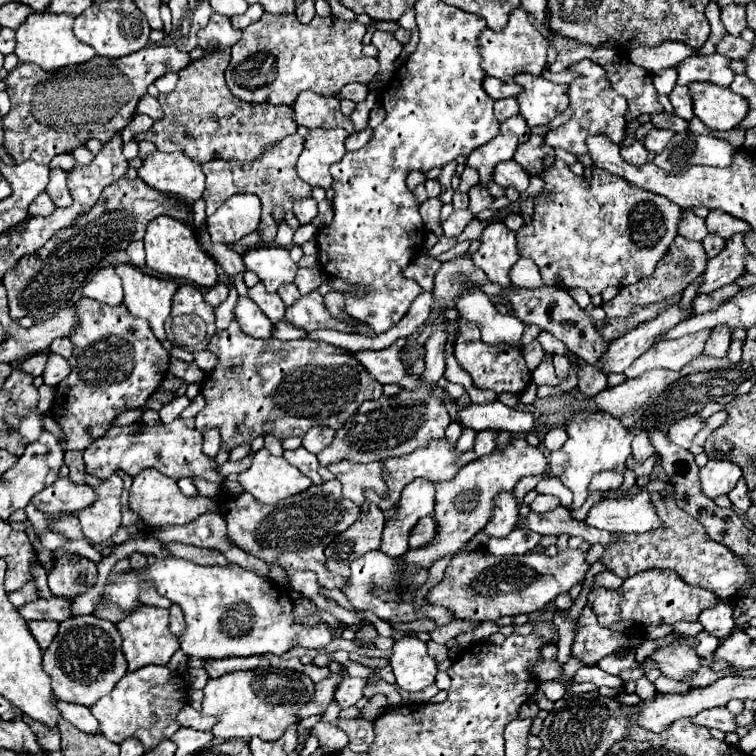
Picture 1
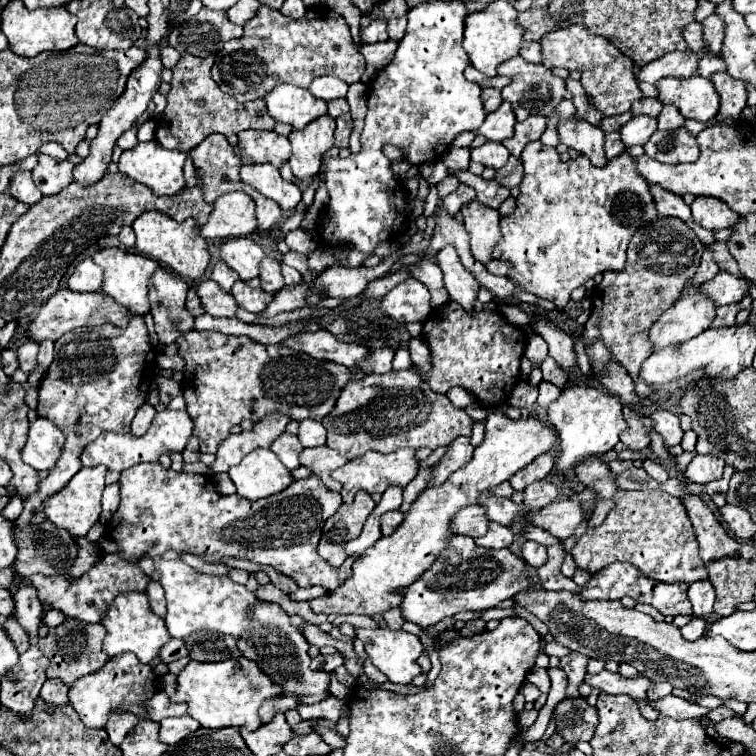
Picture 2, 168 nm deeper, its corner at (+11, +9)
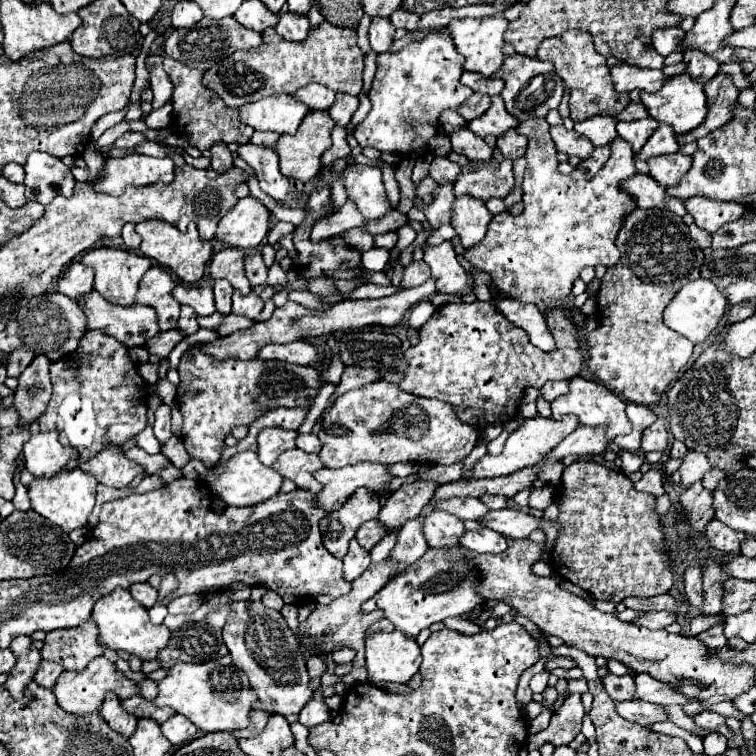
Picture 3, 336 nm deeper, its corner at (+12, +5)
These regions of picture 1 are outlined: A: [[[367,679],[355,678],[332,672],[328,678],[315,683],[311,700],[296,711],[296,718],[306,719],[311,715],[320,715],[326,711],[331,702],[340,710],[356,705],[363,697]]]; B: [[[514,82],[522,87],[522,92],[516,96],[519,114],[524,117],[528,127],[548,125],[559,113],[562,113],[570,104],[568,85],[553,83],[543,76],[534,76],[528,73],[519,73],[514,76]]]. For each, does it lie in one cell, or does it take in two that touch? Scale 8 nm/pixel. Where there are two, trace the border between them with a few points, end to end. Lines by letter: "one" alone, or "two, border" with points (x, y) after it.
A: two, border (345, 675), (335, 686), (332, 696), (333, 701)
B: one

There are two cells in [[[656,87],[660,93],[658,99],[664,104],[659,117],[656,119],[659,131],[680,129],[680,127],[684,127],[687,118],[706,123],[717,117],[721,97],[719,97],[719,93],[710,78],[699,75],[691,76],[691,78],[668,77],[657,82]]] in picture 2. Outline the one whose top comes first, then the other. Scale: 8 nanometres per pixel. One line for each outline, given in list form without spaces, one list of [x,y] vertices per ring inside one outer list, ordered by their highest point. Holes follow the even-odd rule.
[[[691,76],[691,78],[662,78],[657,82],[659,101],[673,105],[681,111],[685,119],[709,122],[717,117],[721,97],[710,78]]]
[[[663,105],[658,121],[659,131],[671,131],[684,127],[685,117],[682,116],[681,111],[673,105]]]

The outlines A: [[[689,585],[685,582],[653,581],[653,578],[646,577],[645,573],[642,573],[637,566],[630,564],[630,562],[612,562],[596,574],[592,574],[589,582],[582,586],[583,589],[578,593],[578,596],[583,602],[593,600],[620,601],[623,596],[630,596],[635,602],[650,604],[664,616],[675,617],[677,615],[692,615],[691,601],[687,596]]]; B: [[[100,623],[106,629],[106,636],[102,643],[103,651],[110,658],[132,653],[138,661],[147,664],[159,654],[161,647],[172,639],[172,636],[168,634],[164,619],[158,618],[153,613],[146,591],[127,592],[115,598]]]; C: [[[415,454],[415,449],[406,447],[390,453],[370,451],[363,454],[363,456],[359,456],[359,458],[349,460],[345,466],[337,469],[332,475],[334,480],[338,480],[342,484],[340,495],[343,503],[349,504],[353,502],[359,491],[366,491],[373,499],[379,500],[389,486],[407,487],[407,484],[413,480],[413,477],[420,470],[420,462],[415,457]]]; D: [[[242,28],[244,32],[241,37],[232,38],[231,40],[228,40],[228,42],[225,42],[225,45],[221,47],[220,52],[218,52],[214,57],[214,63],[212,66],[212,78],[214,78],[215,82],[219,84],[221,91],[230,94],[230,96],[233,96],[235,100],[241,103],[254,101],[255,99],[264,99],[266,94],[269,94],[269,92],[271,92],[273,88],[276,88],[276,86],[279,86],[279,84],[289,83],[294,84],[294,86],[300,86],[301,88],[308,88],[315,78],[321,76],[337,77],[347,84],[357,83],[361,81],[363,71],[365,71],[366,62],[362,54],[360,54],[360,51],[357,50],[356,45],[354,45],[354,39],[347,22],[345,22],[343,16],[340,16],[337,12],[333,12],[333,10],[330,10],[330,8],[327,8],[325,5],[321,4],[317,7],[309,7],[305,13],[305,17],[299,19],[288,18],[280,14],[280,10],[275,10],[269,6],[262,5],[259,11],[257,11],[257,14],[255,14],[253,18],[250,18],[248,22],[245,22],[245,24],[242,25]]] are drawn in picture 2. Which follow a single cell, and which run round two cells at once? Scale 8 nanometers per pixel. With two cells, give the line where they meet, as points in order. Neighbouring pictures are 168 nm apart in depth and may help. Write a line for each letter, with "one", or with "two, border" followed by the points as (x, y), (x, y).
A: one
B: one
C: one
D: one

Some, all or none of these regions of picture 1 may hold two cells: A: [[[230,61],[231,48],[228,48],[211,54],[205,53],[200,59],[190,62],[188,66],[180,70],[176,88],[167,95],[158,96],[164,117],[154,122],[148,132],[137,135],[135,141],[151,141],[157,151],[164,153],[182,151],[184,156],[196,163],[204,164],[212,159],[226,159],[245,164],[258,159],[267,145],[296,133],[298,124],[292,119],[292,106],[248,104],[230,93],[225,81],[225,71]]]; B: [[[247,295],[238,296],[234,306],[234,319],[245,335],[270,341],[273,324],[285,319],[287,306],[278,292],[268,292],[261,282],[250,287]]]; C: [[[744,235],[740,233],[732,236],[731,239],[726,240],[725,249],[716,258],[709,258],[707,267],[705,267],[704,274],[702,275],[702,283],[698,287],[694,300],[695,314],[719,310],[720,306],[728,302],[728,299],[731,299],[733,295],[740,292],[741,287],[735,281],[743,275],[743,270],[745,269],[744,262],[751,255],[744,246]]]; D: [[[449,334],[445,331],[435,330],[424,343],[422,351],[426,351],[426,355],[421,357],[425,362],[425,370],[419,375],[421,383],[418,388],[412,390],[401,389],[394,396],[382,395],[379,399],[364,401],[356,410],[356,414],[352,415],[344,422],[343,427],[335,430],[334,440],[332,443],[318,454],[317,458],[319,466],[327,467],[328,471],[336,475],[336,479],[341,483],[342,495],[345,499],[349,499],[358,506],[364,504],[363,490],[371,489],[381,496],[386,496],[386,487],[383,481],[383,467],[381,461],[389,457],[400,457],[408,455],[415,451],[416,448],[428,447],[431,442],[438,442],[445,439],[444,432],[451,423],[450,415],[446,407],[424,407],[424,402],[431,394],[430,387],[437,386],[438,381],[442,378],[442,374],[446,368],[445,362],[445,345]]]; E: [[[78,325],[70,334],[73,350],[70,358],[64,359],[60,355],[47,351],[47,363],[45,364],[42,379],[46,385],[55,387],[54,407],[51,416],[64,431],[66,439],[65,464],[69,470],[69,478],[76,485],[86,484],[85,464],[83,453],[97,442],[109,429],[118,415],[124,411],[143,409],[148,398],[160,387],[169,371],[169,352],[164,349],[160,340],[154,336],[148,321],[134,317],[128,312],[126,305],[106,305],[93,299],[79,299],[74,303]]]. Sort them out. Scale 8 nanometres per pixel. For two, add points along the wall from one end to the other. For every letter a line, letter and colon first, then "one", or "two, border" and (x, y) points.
A: one
B: two, border (248, 296), (259, 310), (273, 323)
C: two, border (734, 282), (715, 289), (696, 297)
D: two, border (380, 462), (356, 463), (343, 459), (332, 462), (327, 467)
E: two, border (68, 360), (68, 374), (55, 388)

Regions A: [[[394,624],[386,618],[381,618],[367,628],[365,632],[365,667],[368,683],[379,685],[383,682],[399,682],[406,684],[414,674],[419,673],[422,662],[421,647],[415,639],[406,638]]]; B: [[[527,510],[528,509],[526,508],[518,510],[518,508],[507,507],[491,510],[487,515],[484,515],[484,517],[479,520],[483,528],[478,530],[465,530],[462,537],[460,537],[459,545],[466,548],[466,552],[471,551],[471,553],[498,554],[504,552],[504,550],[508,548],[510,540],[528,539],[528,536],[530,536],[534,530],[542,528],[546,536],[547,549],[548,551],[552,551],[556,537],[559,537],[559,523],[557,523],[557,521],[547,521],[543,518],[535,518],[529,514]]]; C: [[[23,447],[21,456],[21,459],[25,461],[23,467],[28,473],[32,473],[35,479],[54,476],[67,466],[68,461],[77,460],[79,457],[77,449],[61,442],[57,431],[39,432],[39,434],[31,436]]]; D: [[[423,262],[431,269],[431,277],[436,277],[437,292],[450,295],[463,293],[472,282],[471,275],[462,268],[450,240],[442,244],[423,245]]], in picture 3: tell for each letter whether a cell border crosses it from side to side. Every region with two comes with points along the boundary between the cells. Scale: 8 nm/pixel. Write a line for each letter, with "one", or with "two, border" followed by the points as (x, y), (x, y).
A: two, border (394, 630), (389, 632), (377, 630), (365, 637)
B: two, border (483, 527), (493, 529), (509, 540)
C: one
D: one

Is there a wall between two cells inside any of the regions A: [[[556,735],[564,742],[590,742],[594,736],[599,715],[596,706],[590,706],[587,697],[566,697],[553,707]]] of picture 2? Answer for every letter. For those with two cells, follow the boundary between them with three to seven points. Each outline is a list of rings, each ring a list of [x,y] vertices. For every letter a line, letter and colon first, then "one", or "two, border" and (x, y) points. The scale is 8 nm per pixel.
A: one

